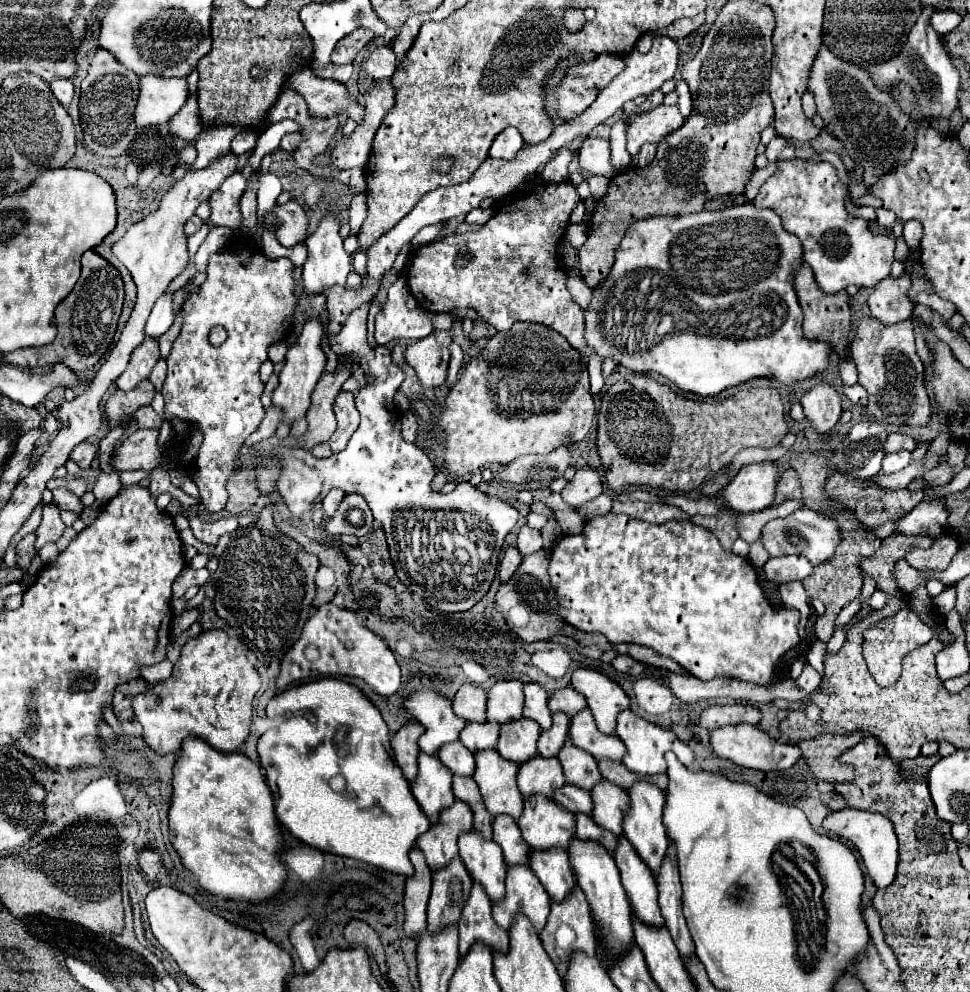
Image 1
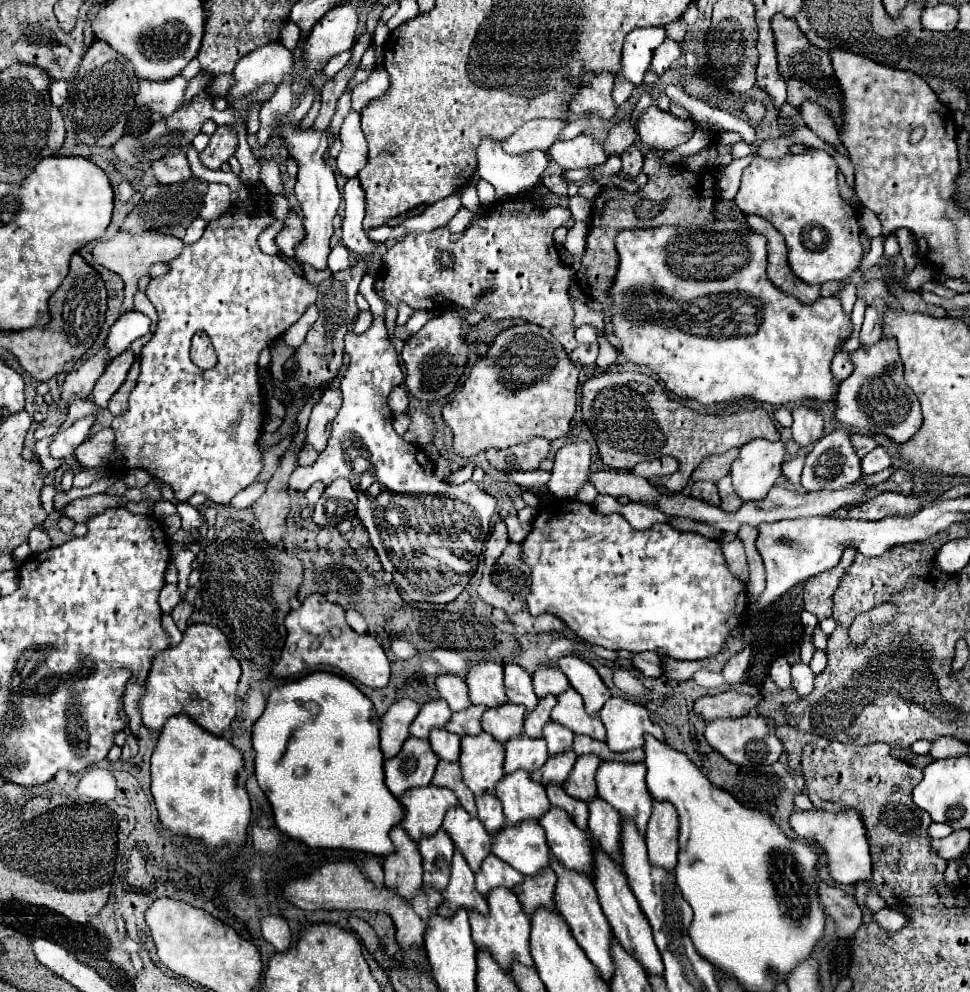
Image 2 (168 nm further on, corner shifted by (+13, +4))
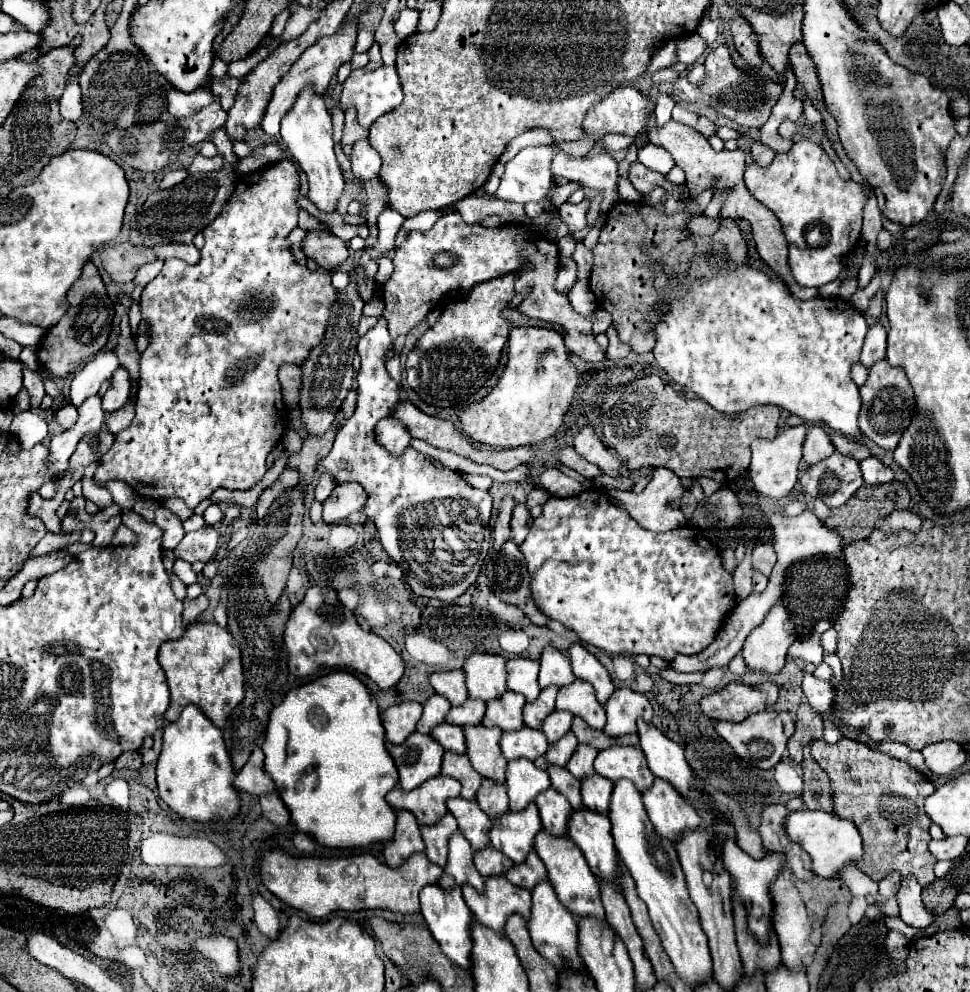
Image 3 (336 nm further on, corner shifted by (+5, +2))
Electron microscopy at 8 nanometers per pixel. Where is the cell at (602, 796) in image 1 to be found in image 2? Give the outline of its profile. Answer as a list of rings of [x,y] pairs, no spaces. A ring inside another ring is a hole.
[[[596,754],[584,756],[576,760],[576,766],[572,768],[572,774],[568,776],[568,782],[564,782],[564,790],[568,796],[578,798],[582,802],[590,802],[596,796],[596,770],[598,770],[600,758]]]

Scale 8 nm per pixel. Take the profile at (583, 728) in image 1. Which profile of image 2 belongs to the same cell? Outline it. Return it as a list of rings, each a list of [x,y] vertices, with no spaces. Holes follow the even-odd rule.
[[[568,688],[564,694],[556,696],[556,706],[552,708],[552,720],[570,728],[574,734],[586,734],[594,740],[606,740],[604,724],[598,716],[588,716],[584,702],[574,688]]]

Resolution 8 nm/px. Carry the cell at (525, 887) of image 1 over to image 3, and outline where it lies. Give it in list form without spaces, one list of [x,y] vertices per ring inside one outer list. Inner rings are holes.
[[[488,846],[484,852],[474,854],[476,870],[488,878],[488,876],[506,876],[506,872],[514,866],[512,860],[508,860],[504,854],[496,852],[492,846]]]

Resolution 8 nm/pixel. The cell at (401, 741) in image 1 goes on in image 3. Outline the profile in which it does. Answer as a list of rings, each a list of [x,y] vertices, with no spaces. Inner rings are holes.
[[[402,702],[388,708],[382,714],[382,724],[386,728],[386,740],[392,744],[402,744],[414,730],[422,716],[422,704]]]

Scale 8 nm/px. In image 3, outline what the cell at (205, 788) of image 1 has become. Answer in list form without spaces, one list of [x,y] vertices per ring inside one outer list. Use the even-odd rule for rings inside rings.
[[[186,706],[176,722],[164,728],[164,744],[156,764],[160,798],[180,816],[200,824],[222,824],[240,812],[240,794],[232,786],[236,770],[224,734],[200,708]]]

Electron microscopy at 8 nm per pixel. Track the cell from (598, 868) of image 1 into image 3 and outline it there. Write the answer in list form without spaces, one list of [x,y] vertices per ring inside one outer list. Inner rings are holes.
[[[548,790],[544,794],[540,794],[536,800],[536,806],[540,810],[540,818],[544,832],[548,832],[550,836],[558,836],[558,838],[566,838],[568,836],[568,822],[572,816],[572,806],[568,804],[568,800],[564,800],[564,796],[560,796],[556,790]]]

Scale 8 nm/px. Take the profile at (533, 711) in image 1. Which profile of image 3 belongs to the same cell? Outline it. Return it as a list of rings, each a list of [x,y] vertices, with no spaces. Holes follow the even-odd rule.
[[[514,658],[506,662],[508,668],[508,690],[520,692],[528,702],[534,702],[540,694],[538,688],[538,662],[528,658]]]

